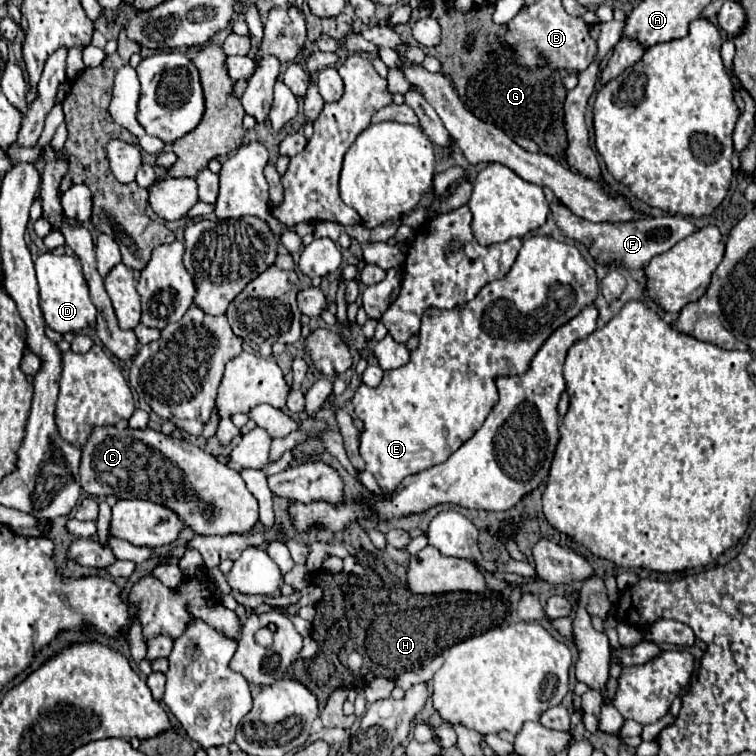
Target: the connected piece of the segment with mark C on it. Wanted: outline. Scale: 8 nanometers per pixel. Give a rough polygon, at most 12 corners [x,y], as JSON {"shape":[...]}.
{"shape":[[149,428],[93,430],[81,488],[159,502],[201,536],[247,534],[237,470]]}

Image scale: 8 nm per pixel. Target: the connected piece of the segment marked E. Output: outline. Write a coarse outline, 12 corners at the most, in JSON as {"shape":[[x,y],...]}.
{"shape":[[533,236],[471,302],[427,308],[409,362],[353,398],[381,488],[445,462],[593,304]]}

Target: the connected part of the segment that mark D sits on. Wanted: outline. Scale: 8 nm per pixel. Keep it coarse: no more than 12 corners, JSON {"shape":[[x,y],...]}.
{"shape":[[77,256],[35,260],[41,310],[65,334],[95,324]]}

